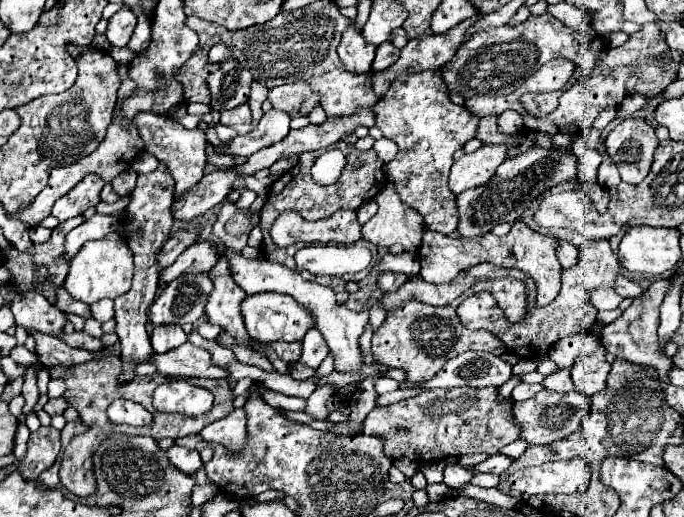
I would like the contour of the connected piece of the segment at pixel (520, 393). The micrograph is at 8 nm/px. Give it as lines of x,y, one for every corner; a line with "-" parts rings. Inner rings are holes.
519,384
515,390
513,390
513,400
519,402
519,400
527,400
527,398
533,398
537,392
543,390
543,384

